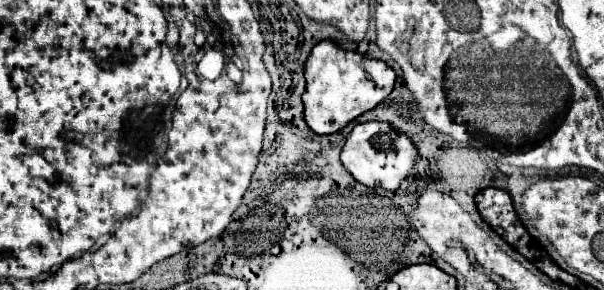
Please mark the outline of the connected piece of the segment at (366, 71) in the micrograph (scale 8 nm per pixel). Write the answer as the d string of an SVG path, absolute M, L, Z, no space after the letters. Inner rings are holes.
M330 40L314 46L306 60L304 74L304 120L316 134L334 134L364 112L376 108L392 92L396 82L396 74L386 62L364 58L358 52L344 52L336 48Z

